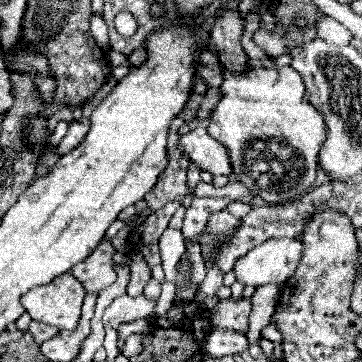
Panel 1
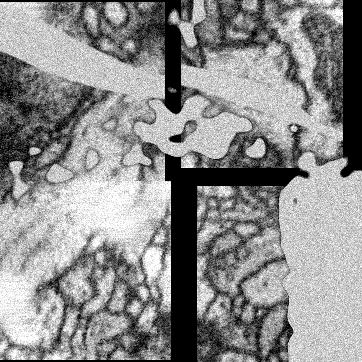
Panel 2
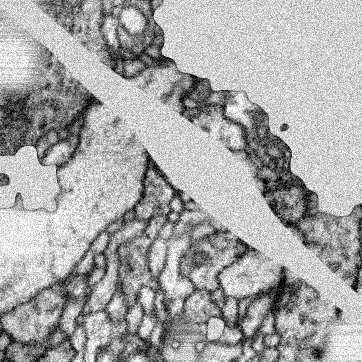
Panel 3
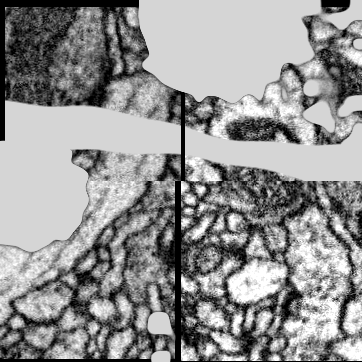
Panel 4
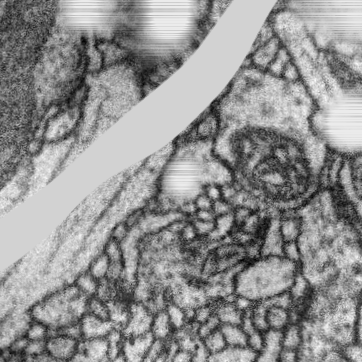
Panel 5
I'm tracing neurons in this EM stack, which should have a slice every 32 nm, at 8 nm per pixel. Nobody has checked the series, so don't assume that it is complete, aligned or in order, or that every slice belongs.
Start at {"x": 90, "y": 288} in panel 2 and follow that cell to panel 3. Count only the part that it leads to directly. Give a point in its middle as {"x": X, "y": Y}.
{"x": 76, "y": 288}

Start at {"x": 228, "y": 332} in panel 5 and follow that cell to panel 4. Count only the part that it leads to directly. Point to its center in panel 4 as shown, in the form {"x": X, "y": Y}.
{"x": 227, "y": 343}

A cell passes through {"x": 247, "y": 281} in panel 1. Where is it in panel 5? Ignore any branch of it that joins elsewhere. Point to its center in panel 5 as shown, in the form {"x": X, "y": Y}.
{"x": 266, "y": 277}

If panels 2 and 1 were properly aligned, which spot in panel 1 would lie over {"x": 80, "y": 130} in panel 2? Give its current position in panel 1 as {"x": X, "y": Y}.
{"x": 102, "y": 113}

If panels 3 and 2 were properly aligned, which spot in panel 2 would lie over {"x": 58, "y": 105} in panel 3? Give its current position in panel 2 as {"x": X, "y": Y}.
{"x": 48, "y": 111}

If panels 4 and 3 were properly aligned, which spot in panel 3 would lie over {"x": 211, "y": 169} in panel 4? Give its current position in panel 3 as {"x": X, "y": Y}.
{"x": 229, "y": 127}

